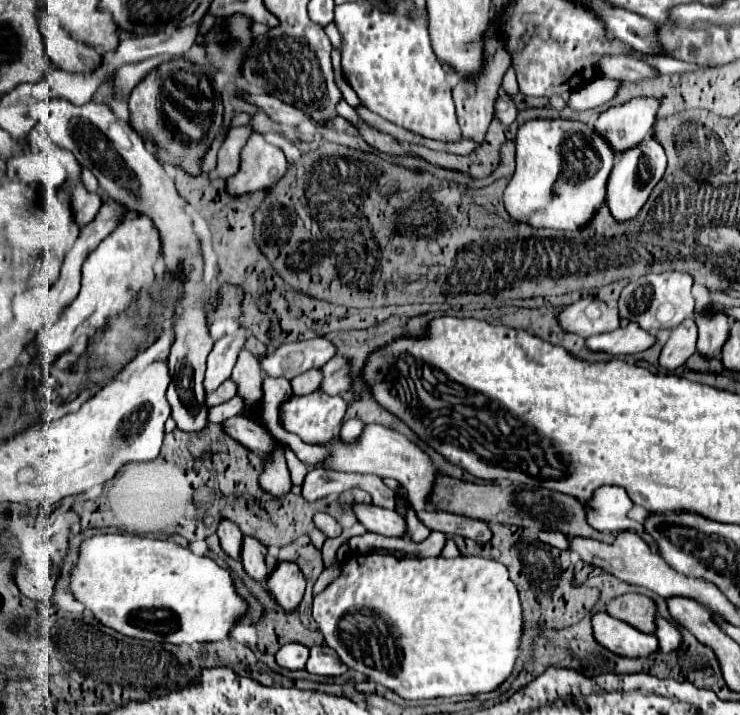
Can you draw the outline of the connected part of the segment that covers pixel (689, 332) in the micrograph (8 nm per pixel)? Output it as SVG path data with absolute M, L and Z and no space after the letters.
M690 316L680 326L672 328L670 338L660 354L660 366L670 372L682 368L686 360L696 352L696 338L698 338L698 328L694 318Z

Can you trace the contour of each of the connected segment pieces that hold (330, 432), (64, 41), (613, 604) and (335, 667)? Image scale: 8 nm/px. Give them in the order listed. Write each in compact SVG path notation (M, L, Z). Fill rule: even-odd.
M314 390L308 396L292 396L286 402L282 402L280 424L284 430L300 436L306 444L326 444L338 434L346 408L348 406L342 396L328 396L322 390Z
M48 6L38 8L38 26L44 38L46 54L56 62L60 70L66 72L92 72L100 66L102 56L88 44L74 40L60 24L54 10Z
M624 594L606 604L606 612L634 628L652 634L656 632L656 604L642 594Z
M322 644L322 646L314 646L310 650L306 670L310 674L318 674L318 676L340 676L348 668L344 666L344 662L340 662L340 658L326 644Z

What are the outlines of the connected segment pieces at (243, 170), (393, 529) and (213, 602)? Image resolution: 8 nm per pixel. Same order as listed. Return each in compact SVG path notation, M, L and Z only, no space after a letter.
M252 134L240 154L240 170L226 178L226 190L232 196L252 194L272 188L288 170L280 148L270 146L260 134Z
M356 504L354 512L356 512L356 518L366 526L368 532L390 536L390 538L406 536L406 520L396 510Z
M98 534L88 538L80 548L80 560L72 572L70 590L104 626L130 638L152 642L220 642L226 640L238 620L248 614L248 602L236 592L228 568L220 568L212 558L196 556L172 540L134 534Z

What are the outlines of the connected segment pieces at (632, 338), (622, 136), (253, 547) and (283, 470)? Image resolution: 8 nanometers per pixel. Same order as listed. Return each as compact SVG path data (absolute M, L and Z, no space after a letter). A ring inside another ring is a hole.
M630 322L626 328L618 328L614 332L598 334L586 340L586 348L590 352L606 352L612 356L624 356L624 354L636 354L648 350L656 338L636 326L636 322Z
M634 98L622 106L608 108L594 122L596 134L612 146L614 154L622 154L648 138L656 122L658 106L656 98Z
M252 536L242 538L242 550L240 550L240 560L244 564L244 570L258 582L266 584L266 578L270 572L276 568L276 558L268 554L268 548Z
M278 448L276 452L270 454L270 460L272 462L264 462L264 472L260 476L260 484L264 486L264 490L272 492L274 496L284 496L292 488L284 452Z

